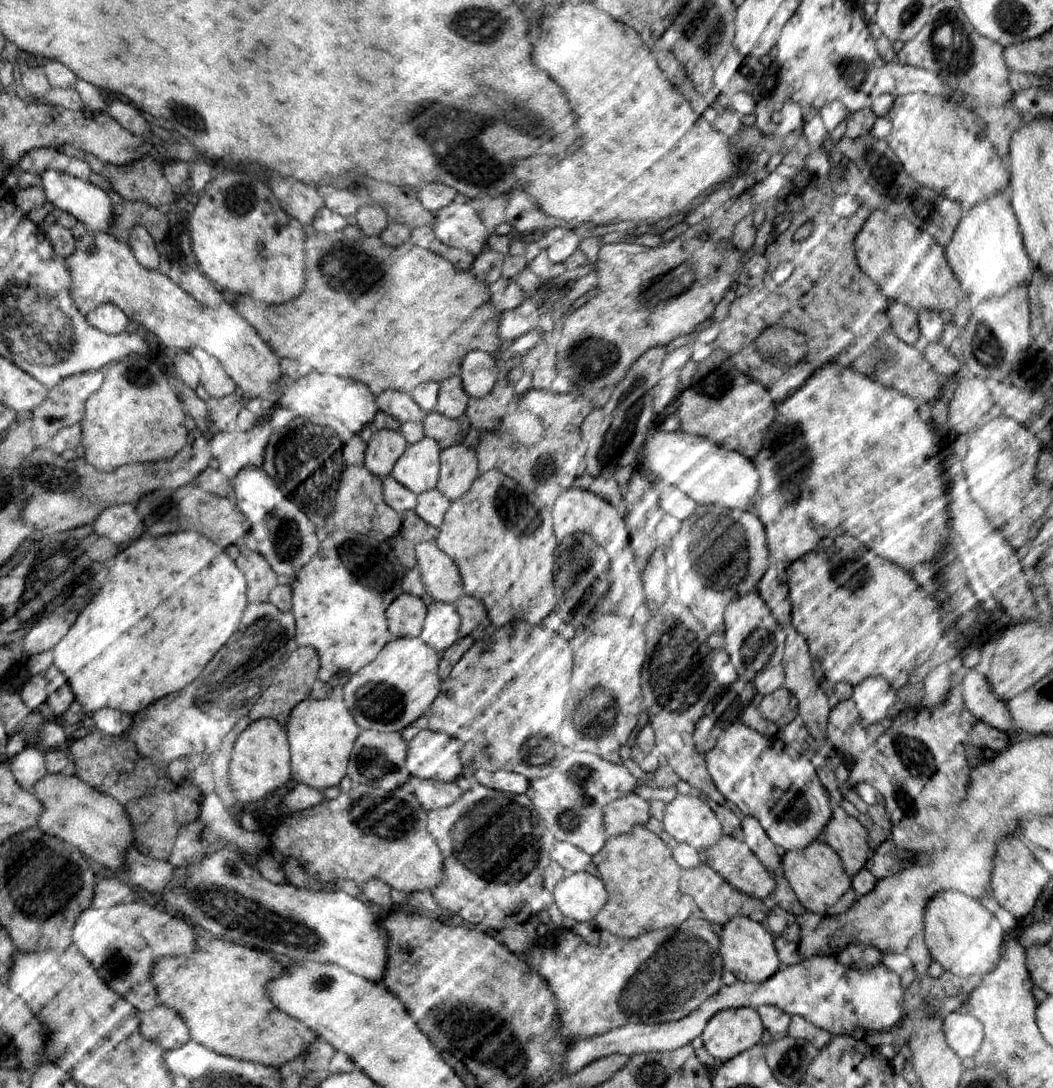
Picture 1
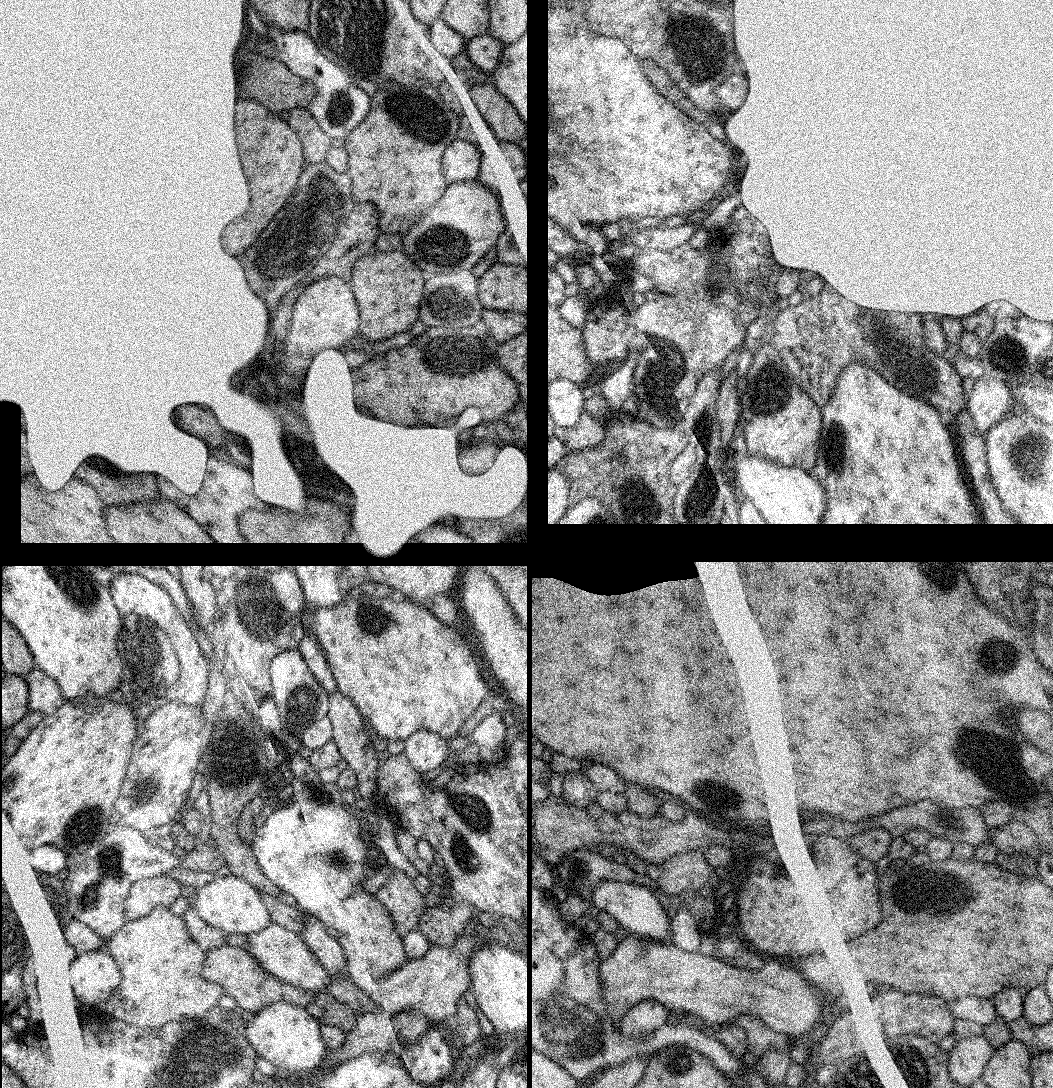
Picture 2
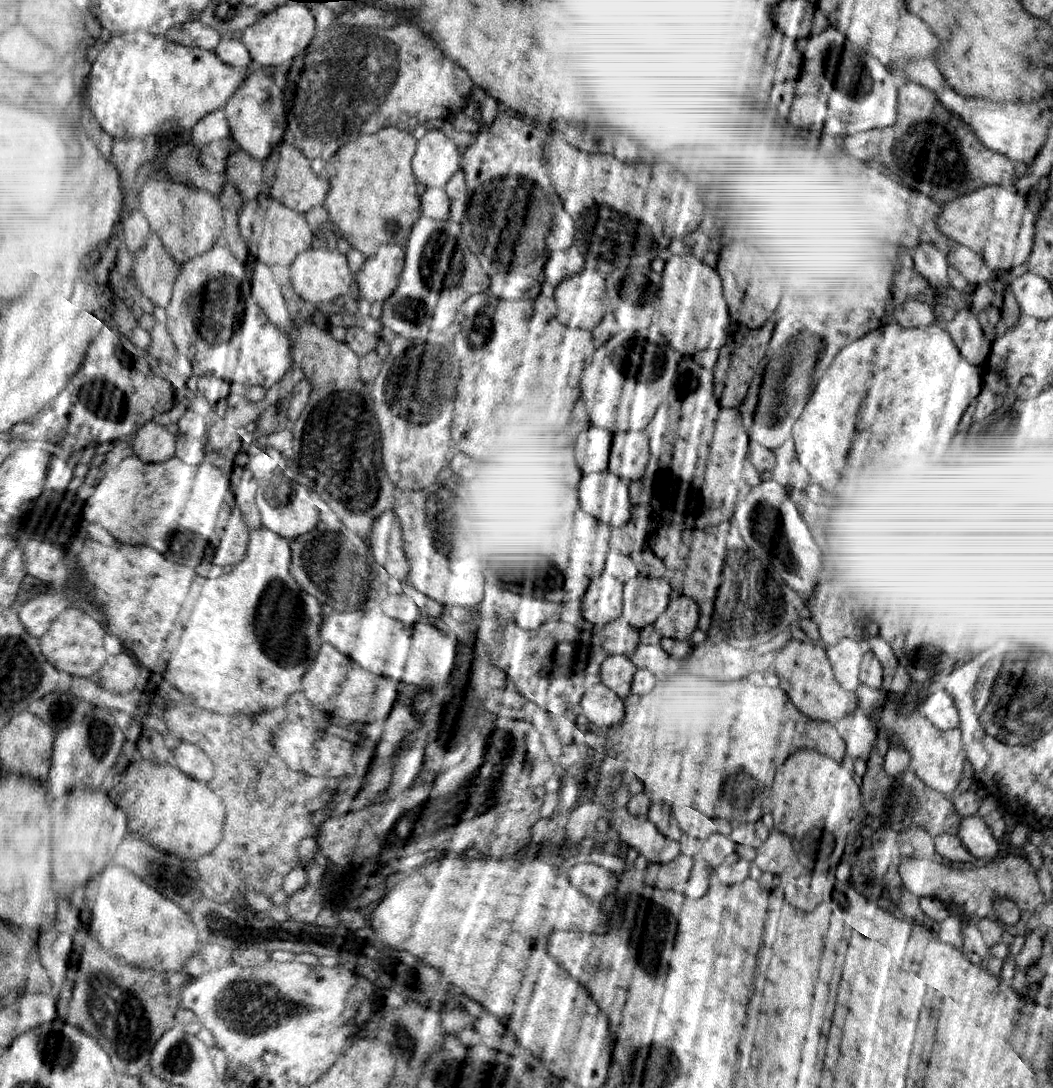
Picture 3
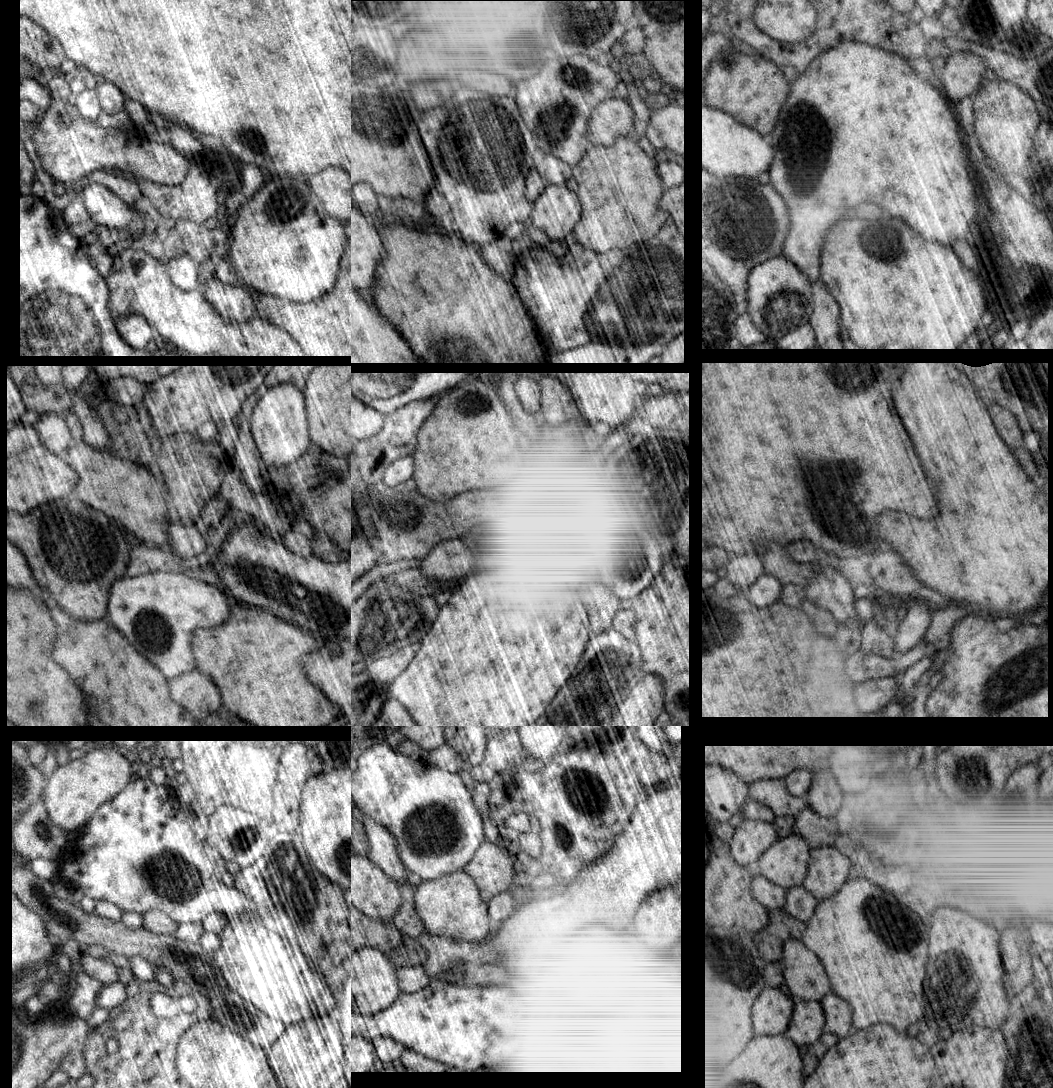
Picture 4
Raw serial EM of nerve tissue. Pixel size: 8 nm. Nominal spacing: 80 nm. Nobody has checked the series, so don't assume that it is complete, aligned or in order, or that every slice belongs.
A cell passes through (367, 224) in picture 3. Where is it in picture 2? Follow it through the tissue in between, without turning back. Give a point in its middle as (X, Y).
(161, 963)

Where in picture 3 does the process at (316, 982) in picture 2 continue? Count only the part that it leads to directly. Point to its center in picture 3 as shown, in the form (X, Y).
(266, 228)

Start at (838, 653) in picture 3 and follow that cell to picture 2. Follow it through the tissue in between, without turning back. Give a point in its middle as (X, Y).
(760, 1039)

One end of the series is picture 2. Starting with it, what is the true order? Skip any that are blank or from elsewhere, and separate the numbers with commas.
2, 1, 4, 3

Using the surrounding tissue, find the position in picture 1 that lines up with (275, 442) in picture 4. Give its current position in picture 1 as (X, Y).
(254, 776)

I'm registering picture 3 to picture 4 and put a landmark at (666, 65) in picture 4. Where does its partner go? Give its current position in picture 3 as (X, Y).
(333, 345)

